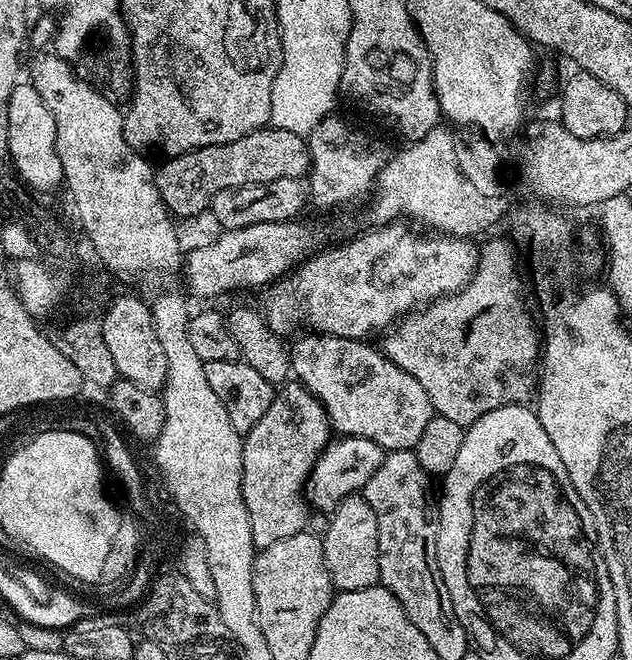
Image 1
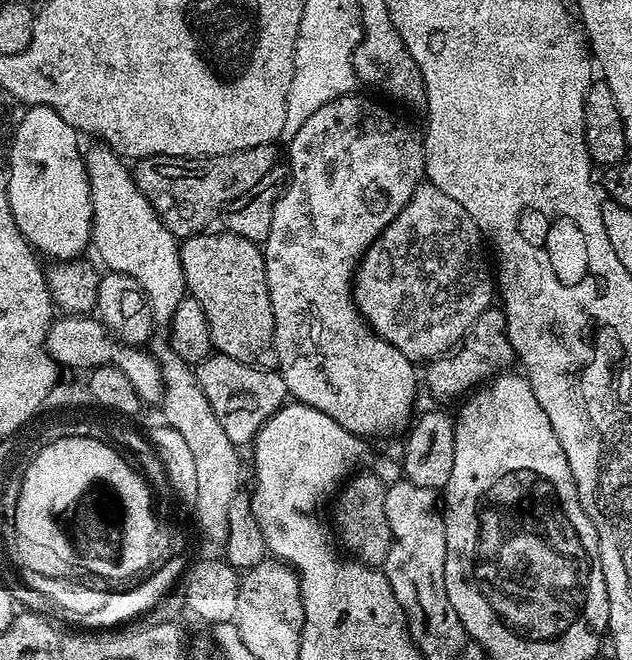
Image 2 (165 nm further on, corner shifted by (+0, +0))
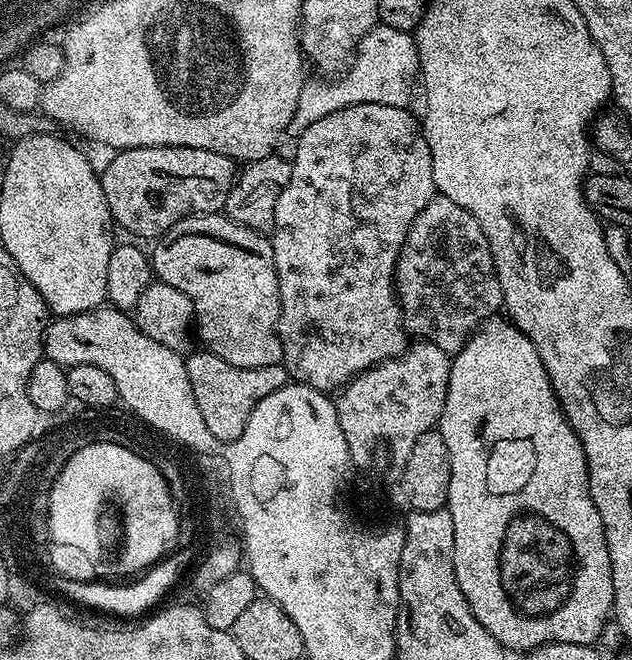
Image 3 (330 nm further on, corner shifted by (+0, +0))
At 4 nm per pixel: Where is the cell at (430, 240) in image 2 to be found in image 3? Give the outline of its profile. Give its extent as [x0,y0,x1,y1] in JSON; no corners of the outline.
[396,194,503,354]

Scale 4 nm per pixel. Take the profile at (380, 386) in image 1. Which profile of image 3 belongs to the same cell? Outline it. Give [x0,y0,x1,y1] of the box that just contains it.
[270,104,437,394]

